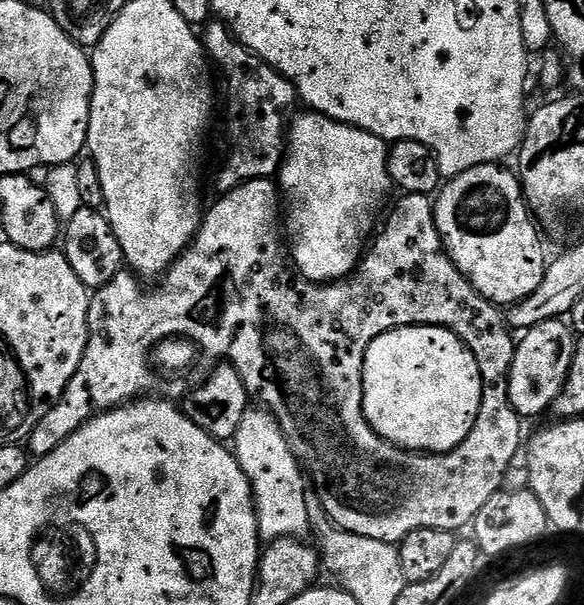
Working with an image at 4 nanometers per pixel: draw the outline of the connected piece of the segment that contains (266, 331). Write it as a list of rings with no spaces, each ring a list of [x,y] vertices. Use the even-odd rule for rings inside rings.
[[[260,177],[254,181],[244,181],[236,189],[222,192],[220,196],[221,198],[210,209],[208,206],[201,226],[197,228],[197,233],[193,237],[193,242],[165,270],[160,280],[154,284],[158,284],[154,289],[141,289],[142,282],[132,272],[122,271],[115,275],[115,279],[111,279],[111,283],[107,283],[90,296],[89,310],[87,311],[89,338],[87,339],[87,347],[83,351],[83,359],[79,363],[75,375],[71,375],[71,383],[67,383],[65,394],[51,407],[51,411],[47,411],[47,415],[43,415],[43,419],[39,419],[39,423],[35,423],[35,427],[27,439],[27,452],[30,458],[40,459],[51,455],[51,451],[55,451],[55,447],[59,447],[59,443],[63,443],[71,435],[75,435],[75,431],[79,431],[79,427],[86,425],[97,414],[106,413],[109,409],[118,409],[120,405],[128,405],[130,401],[148,394],[150,389],[145,380],[149,377],[149,369],[151,370],[151,354],[154,347],[160,341],[164,341],[166,337],[184,337],[196,343],[202,350],[229,349],[230,355],[233,356],[231,364],[237,370],[237,374],[245,381],[250,398],[261,397],[260,404],[272,412],[287,439],[287,443],[293,448],[293,454],[301,462],[304,472],[311,482],[311,488],[319,495],[325,508],[325,514],[339,527],[343,527],[355,535],[367,535],[367,539],[379,539],[389,545],[397,545],[407,535],[411,535],[411,531],[442,529],[452,533],[461,531],[464,525],[465,528],[472,526],[479,511],[483,511],[483,507],[487,507],[487,503],[495,494],[502,492],[504,485],[501,484],[504,483],[505,476],[508,475],[509,468],[512,467],[513,460],[517,457],[517,452],[520,449],[522,452],[523,449],[523,441],[521,445],[523,419],[515,412],[509,402],[509,372],[517,347],[514,334],[507,324],[506,314],[498,306],[491,304],[486,297],[479,295],[479,291],[475,291],[475,287],[459,272],[453,260],[449,258],[449,254],[445,252],[445,245],[441,241],[437,224],[433,218],[433,201],[424,193],[404,194],[400,198],[402,201],[394,207],[393,214],[390,215],[389,222],[385,225],[385,230],[382,233],[380,230],[376,234],[377,245],[370,244],[368,246],[360,265],[353,270],[351,279],[321,284],[307,280],[291,264],[291,257],[287,252],[286,242],[283,240],[283,209],[279,204],[279,189],[270,178]],[[404,325],[438,325],[451,330],[468,347],[471,355],[477,357],[479,363],[479,375],[483,379],[481,411],[486,418],[489,416],[489,429],[478,428],[470,437],[463,439],[463,443],[459,443],[459,447],[446,453],[415,453],[411,449],[399,449],[387,439],[380,437],[369,426],[365,418],[361,372],[364,364],[368,362],[369,350],[381,345],[383,335],[388,329],[401,329]]]

